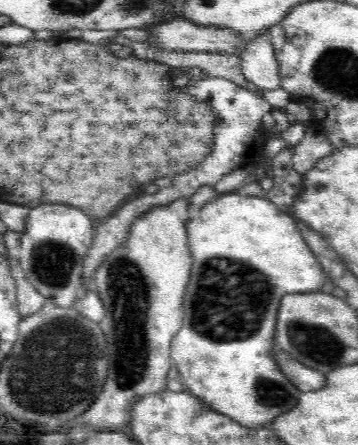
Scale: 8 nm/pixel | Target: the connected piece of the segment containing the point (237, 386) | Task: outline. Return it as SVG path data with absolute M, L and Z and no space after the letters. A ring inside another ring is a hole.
M238 191L226 192L220 194L210 203L199 207L198 217L189 220L186 224L187 242L191 256L193 257L193 264L189 283L185 291L186 313L184 313L182 327L171 344L172 364L178 369L180 379L184 384L184 388L187 389L187 392L200 398L210 409L218 413L224 413L228 417L232 417L234 420L241 422L244 426L256 427L270 425L278 416L282 416L285 412L289 412L296 407L298 397L302 395L302 392L289 381L285 373L282 373L282 370L278 367L278 364L276 364L275 359L273 359L270 353L275 346L274 325L277 323L276 315L278 315L278 305L280 305L280 299L287 293L316 291L316 289L322 287L324 281L326 281L326 275L324 275L322 267L320 267L318 261L314 259L312 251L306 247L304 237L302 237L302 233L296 229L294 219L292 219L290 215L278 211L276 203L277 200L272 200L272 198L269 197L267 199L260 199L260 196L242 197L242 195L238 195Z

